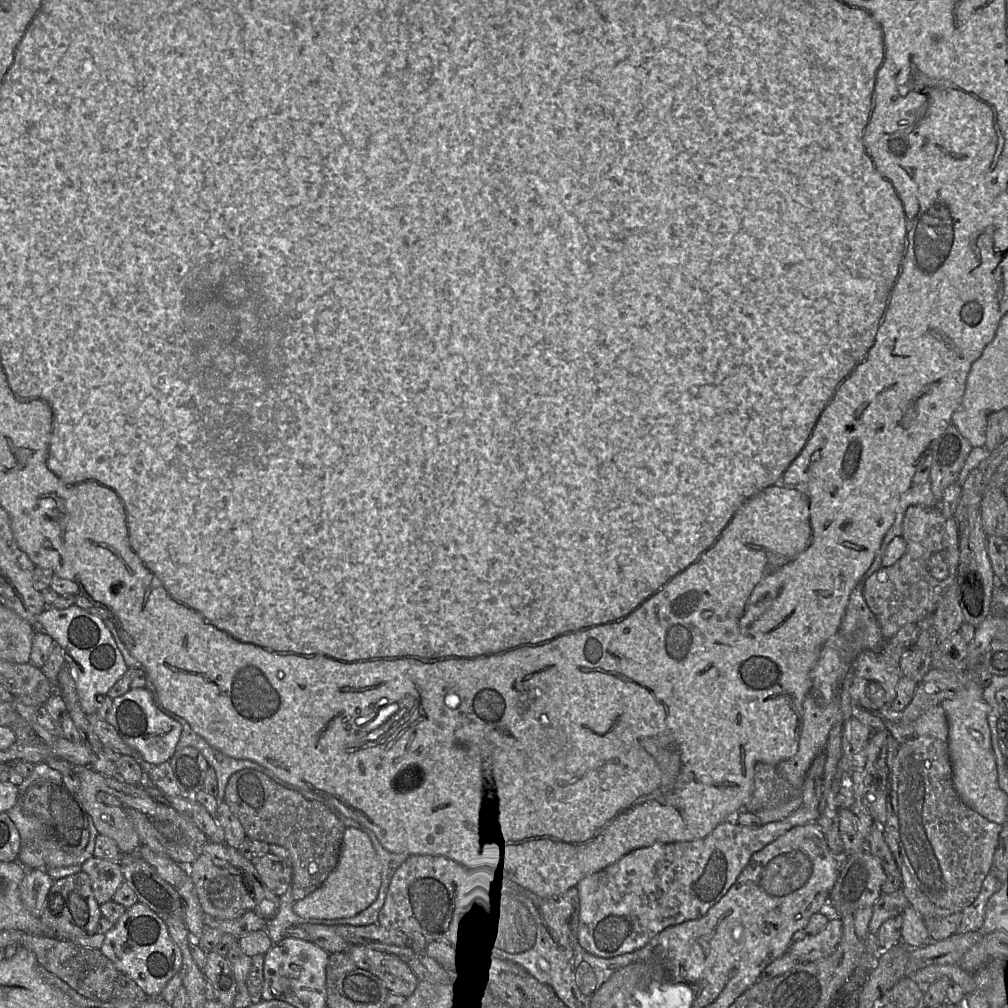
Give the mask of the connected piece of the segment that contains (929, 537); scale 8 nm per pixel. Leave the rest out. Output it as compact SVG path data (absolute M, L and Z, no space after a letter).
M939 505L935 507L910 506L904 515L901 537L905 540L906 551L893 565L880 567L871 574L863 586L863 597L874 614L881 634L885 639L891 638L906 624L917 624L931 616L948 588L955 583L958 573L959 550L958 530L955 517L945 517Z

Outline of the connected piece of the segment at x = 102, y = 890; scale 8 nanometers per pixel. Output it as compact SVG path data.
M91 857L82 864L82 871L90 877L94 897L99 905L111 901L124 882L121 868L108 860Z

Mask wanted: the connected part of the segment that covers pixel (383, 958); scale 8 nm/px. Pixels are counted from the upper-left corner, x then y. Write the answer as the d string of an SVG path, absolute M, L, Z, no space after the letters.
M351 945L346 953L357 966L380 978L390 992L409 997L417 987L417 976L398 955L364 945Z

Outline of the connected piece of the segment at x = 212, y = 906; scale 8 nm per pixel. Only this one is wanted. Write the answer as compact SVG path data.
M205 854L189 865L188 871L204 913L224 920L243 915L243 883L239 876L216 866Z

